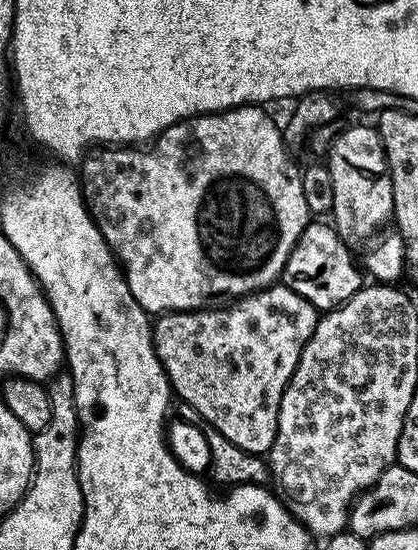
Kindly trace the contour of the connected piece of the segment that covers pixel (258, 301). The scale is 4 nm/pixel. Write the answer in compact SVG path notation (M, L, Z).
M274 284L266 286L263 290L256 290L246 298L238 298L236 302L230 302L226 305L216 307L211 310L180 310L174 314L162 314L152 323L153 328L153 347L159 356L159 360L165 369L165 375L169 377L169 385L172 393L179 396L182 403L190 405L199 412L203 420L213 425L218 432L222 433L233 445L243 449L248 454L260 456L268 455L269 450L273 447L273 441L277 435L277 421L279 420L279 404L283 400L283 392L287 388L289 378L295 372L299 364L299 356L307 344L309 337L313 335L313 330L317 326L319 317L318 310L303 296L291 292L284 284Z

